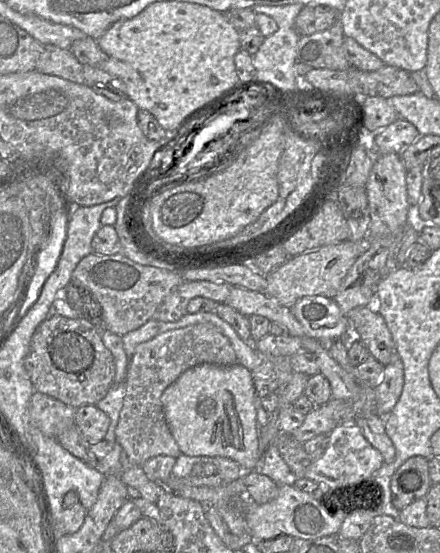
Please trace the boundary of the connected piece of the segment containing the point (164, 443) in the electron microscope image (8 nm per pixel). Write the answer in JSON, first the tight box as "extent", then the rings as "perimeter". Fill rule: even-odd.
{"extent":[115,323,238,466],"perimeter":[[[211,323],[167,331],[136,347],[127,368],[126,394],[115,429],[115,441],[121,445],[131,465],[142,466],[148,459],[159,455],[177,458],[181,454],[166,422],[161,396],[182,373],[203,363],[238,364],[230,340]]]}

